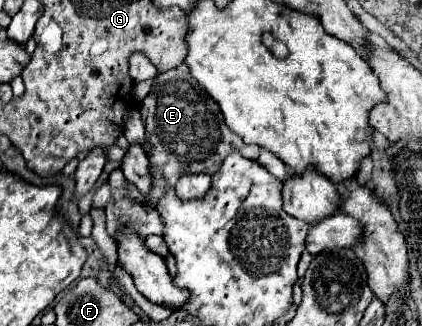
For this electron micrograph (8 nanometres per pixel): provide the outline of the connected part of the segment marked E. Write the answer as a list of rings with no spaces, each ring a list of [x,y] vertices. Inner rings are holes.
[[[187,65],[159,73],[151,93],[141,101],[139,111],[147,127],[147,141],[153,143],[151,167],[161,167],[161,171],[155,173],[161,175],[161,179],[169,179],[169,185],[175,185],[181,173],[217,173],[223,157],[235,151],[245,153],[247,159],[259,157],[259,145],[243,143],[243,139],[225,125],[219,105],[189,75]]]

